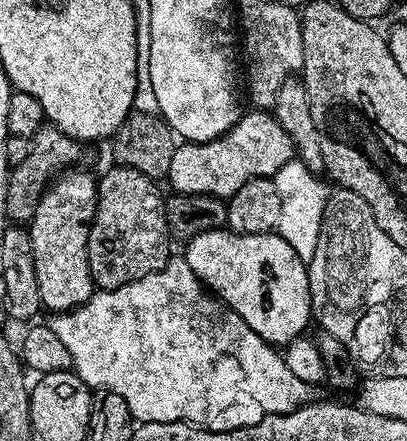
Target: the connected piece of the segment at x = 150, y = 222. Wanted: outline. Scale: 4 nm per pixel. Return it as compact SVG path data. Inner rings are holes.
M110 166L105 176L97 179L97 208L93 224L89 227L87 241L87 265L91 269L94 288L110 291L116 287L127 285L131 281L139 281L169 264L171 252L169 243L169 223L165 220L165 199L156 182L148 179L130 167Z

